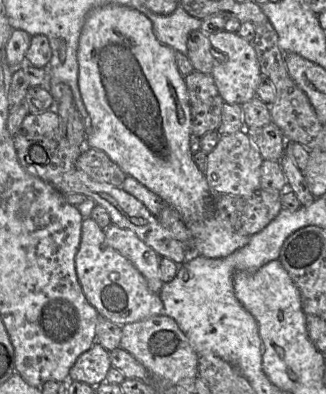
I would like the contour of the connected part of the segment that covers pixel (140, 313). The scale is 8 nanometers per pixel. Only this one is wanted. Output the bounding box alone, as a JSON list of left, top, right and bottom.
[75,216,163,325]

